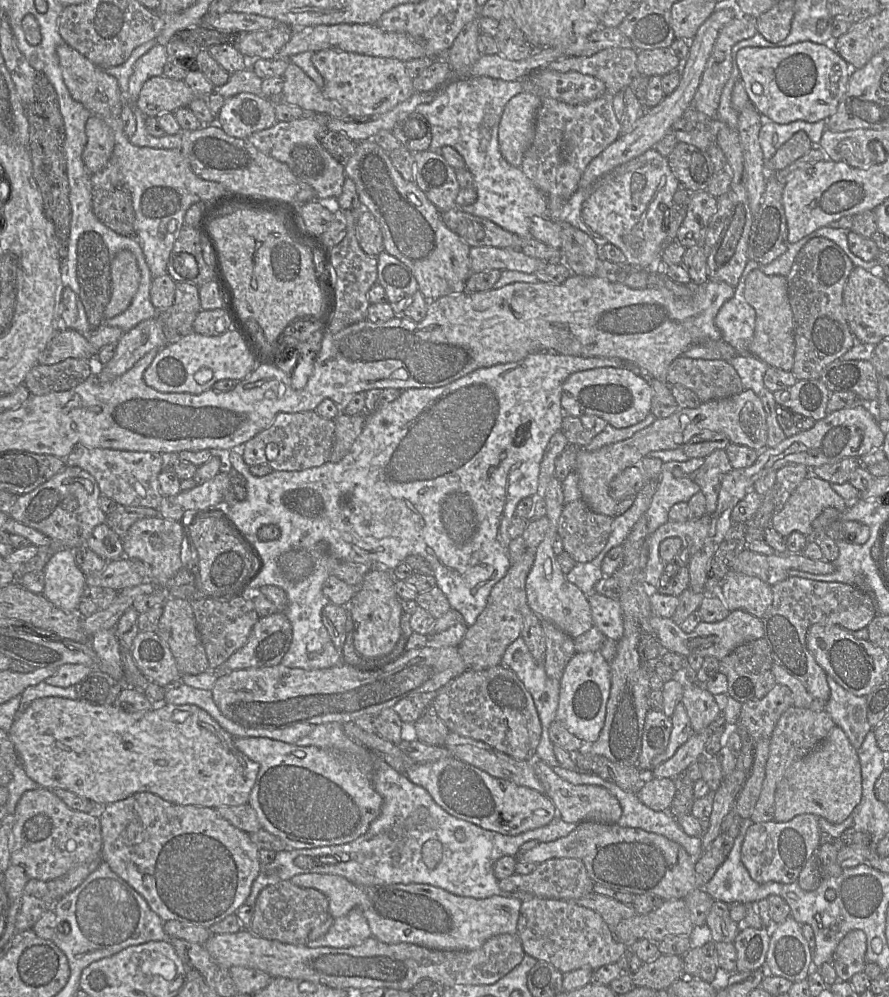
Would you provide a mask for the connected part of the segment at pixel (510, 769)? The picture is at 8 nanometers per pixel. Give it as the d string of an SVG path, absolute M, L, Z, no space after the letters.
M451 731L443 746L450 751L452 756L487 772L491 776L545 794L545 788L534 771L532 761L517 760L483 741L464 737Z

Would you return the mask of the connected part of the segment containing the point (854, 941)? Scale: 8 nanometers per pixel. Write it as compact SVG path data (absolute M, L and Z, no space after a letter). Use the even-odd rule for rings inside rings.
M862 930L849 932L837 946L832 965L837 977L850 981L851 977L859 972L864 972L867 964L865 954L867 950L867 935Z

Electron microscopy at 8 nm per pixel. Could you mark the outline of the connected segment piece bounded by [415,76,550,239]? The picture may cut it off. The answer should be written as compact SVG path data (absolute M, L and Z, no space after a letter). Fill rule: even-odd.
M485 76L454 79L440 88L439 95L431 103L420 104L415 111L422 114L430 123L432 140L429 150L440 153L444 146L453 147L462 155L466 168L473 175L477 200L473 204L462 206L461 209L472 215L486 218L520 238L527 239L532 237L530 223L533 216L550 217L546 198L521 168L510 165L504 159L498 138L499 124L506 104L522 92L524 92L523 85L519 80L504 81Z

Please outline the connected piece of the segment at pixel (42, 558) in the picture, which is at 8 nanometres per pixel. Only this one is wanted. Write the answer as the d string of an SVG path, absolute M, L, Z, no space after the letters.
M66 466L62 471L31 492L16 497L8 507L8 515L50 538L50 545L38 547L38 554L20 568L20 576L43 571L50 558L62 550L87 546L94 528L106 523L106 514L100 508L100 488L96 479L77 466Z

